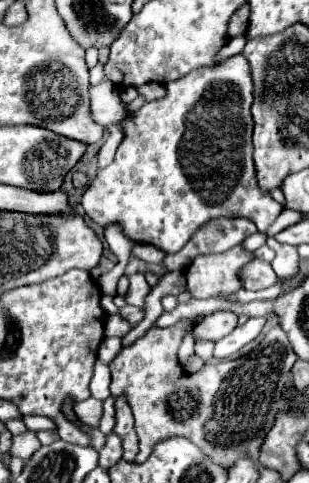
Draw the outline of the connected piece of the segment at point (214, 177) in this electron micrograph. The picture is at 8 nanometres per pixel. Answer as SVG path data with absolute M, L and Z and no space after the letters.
M241 53L212 67L191 71L179 81L169 83L165 97L145 103L121 121L123 141L117 149L115 161L101 169L83 193L81 203L85 213L103 227L119 223L125 235L135 243L151 243L165 253L177 253L191 235L213 217L245 217L265 233L283 207L271 195L261 191L255 179L251 155L251 103L253 83L249 63Z

